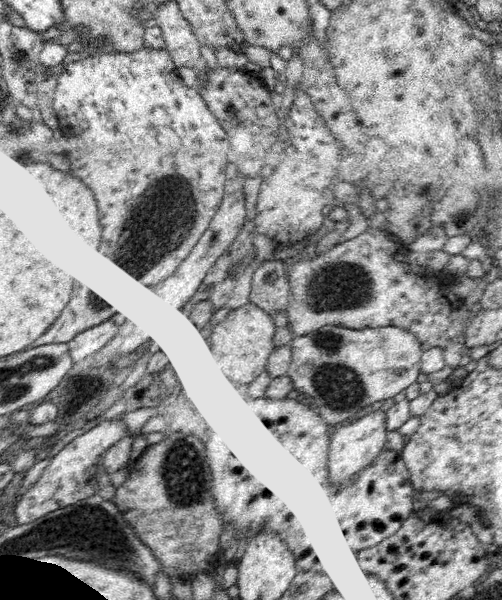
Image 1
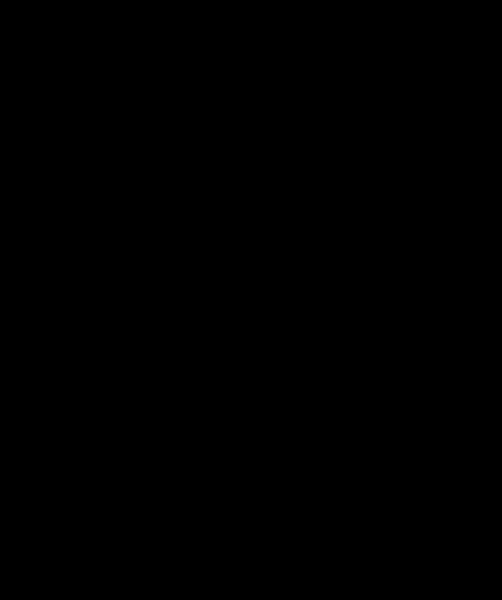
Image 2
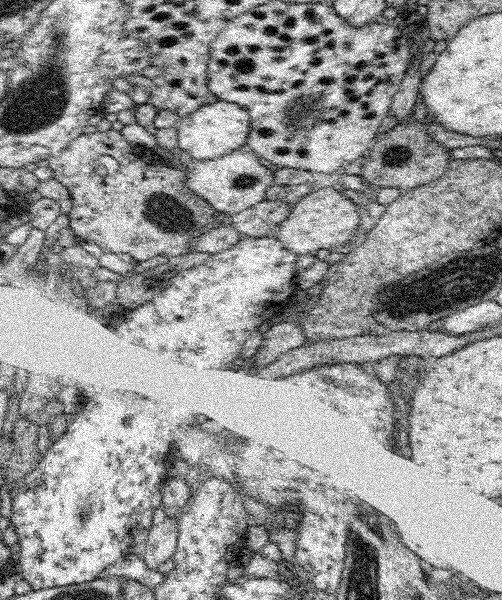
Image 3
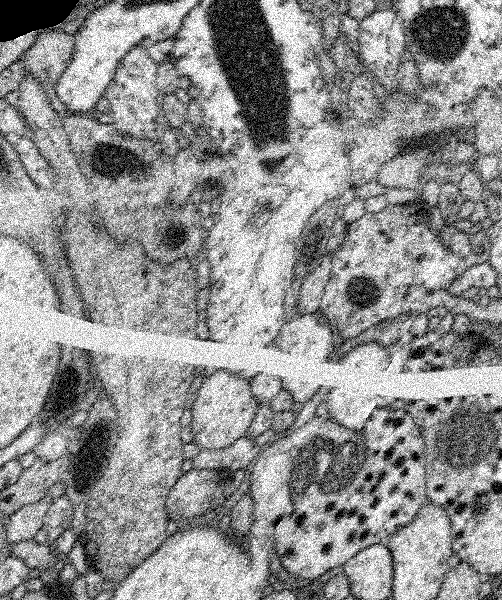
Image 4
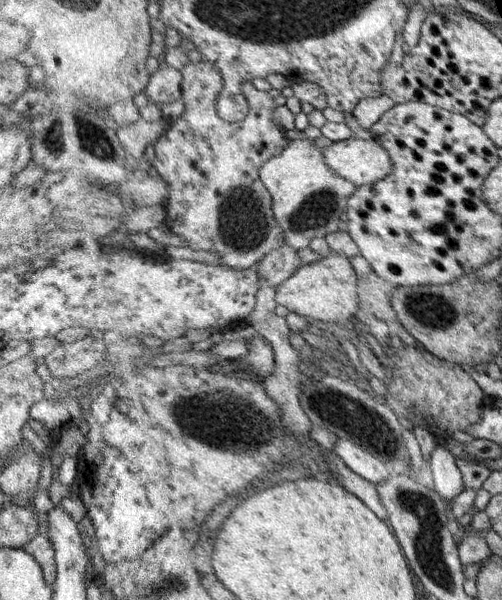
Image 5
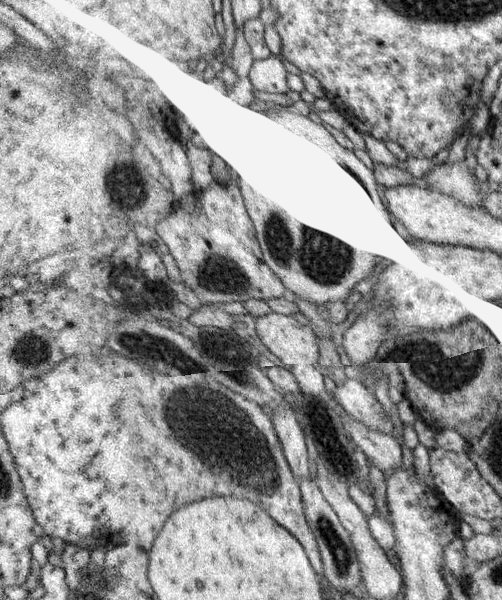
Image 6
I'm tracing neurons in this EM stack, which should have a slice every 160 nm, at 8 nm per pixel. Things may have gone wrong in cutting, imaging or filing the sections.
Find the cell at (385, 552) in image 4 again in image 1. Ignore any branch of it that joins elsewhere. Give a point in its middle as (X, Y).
(266, 571)

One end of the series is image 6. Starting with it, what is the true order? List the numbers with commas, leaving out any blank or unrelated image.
6, 1, 5, 3, 4

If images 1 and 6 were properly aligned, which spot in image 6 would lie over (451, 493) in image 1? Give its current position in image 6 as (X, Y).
(453, 95)

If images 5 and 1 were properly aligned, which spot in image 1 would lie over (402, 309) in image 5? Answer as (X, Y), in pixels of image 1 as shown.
(182, 442)

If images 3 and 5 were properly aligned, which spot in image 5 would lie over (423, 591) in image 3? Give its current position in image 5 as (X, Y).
(195, 595)

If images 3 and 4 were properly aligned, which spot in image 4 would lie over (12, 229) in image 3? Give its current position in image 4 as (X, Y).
(465, 167)

